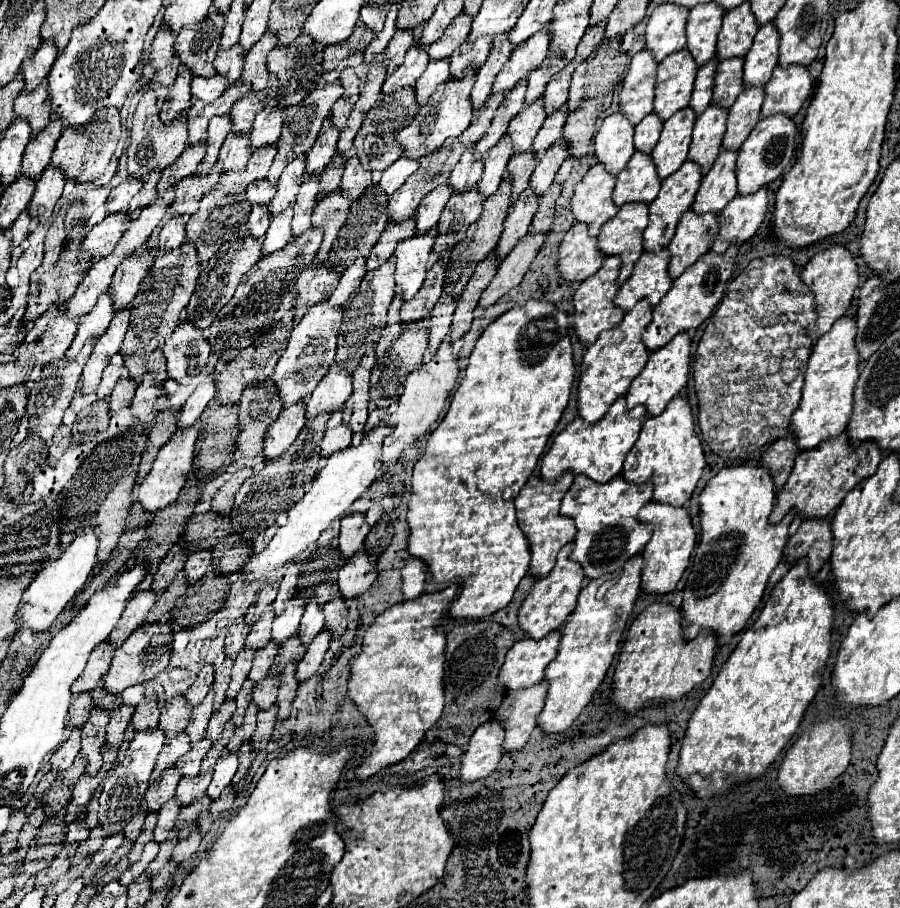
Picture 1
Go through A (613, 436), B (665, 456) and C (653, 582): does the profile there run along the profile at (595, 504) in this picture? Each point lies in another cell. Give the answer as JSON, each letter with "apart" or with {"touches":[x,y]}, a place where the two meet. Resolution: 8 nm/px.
{"A":{"touches":[597,481]},"B":{"touches":[639,484]},"C":{"touches":[645,523]}}

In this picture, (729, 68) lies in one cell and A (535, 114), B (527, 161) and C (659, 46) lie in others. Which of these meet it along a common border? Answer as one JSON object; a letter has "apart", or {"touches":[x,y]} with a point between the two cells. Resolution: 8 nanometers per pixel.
{"A":"apart","B":"apart","C":"apart"}

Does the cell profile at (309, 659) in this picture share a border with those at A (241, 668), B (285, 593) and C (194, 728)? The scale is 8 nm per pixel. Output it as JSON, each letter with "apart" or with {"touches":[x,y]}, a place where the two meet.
{"A":"apart","B":"apart","C":"apart"}

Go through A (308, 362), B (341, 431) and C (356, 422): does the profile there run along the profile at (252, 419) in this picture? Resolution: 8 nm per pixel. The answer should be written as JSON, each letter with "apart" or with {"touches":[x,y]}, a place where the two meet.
{"A":{"touches":[278,391]},"B":"apart","C":"apart"}

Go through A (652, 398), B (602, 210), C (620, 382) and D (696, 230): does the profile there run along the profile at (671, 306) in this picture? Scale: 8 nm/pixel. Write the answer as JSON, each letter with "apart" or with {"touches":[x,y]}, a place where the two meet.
{"A":{"touches":[669,341]},"B":"apart","C":{"touches":[644,331]},"D":{"touches":[691,265]}}

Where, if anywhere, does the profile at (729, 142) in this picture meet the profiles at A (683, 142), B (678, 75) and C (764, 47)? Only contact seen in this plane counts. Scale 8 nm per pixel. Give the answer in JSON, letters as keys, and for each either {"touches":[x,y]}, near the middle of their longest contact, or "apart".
{"A":"apart","B":"apart","C":{"touches":[754,87]}}

